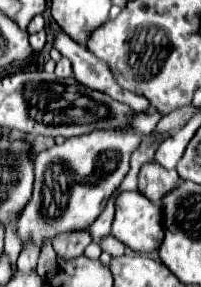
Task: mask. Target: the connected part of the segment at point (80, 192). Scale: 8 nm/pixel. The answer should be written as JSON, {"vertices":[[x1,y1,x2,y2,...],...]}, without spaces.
{"vertices":[[93,131,79,137,69,137,63,145,41,151,35,159,33,197,19,219,19,235,23,243,33,239,41,245,45,239,61,231,77,231,89,227,103,211,111,193,119,187,129,171,129,157,139,147,141,135,129,131]]}

